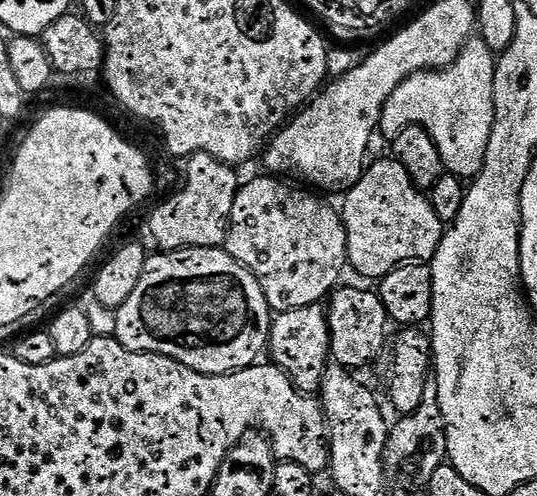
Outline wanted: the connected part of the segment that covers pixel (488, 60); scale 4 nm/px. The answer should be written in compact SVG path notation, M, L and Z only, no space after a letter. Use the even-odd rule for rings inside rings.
M472 37L465 43L458 57L439 71L419 71L411 75L386 101L380 114L379 134L391 141L402 129L407 127L424 127L430 137L434 137L434 145L438 145L438 153L442 153L444 170L449 175L471 181L475 179L486 161L486 145L490 145L490 133L494 129L494 81L496 80L497 56L478 37Z

